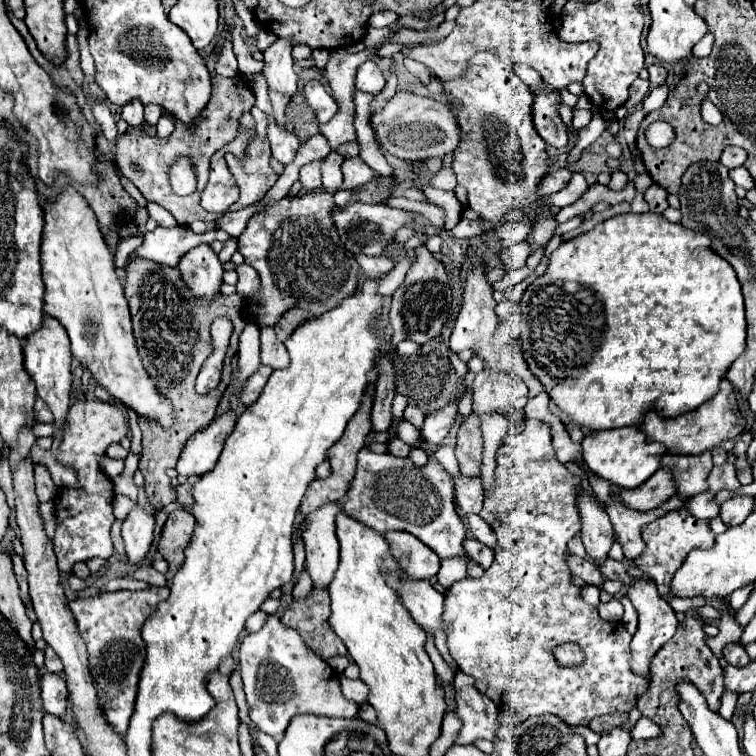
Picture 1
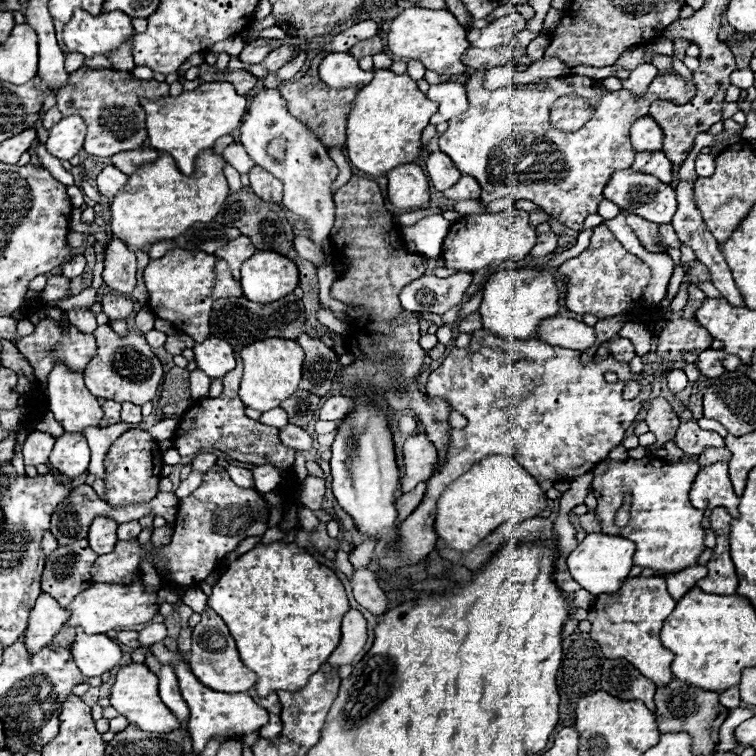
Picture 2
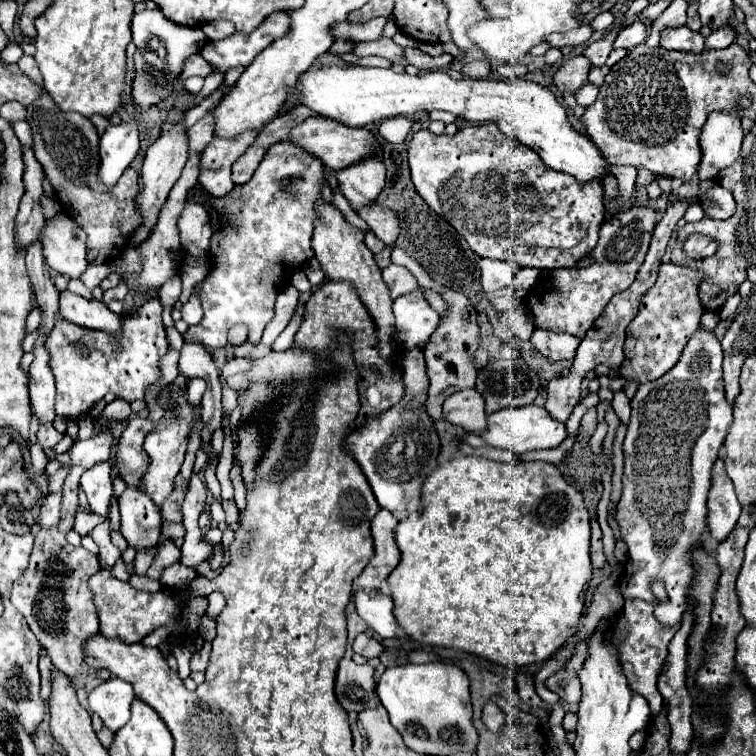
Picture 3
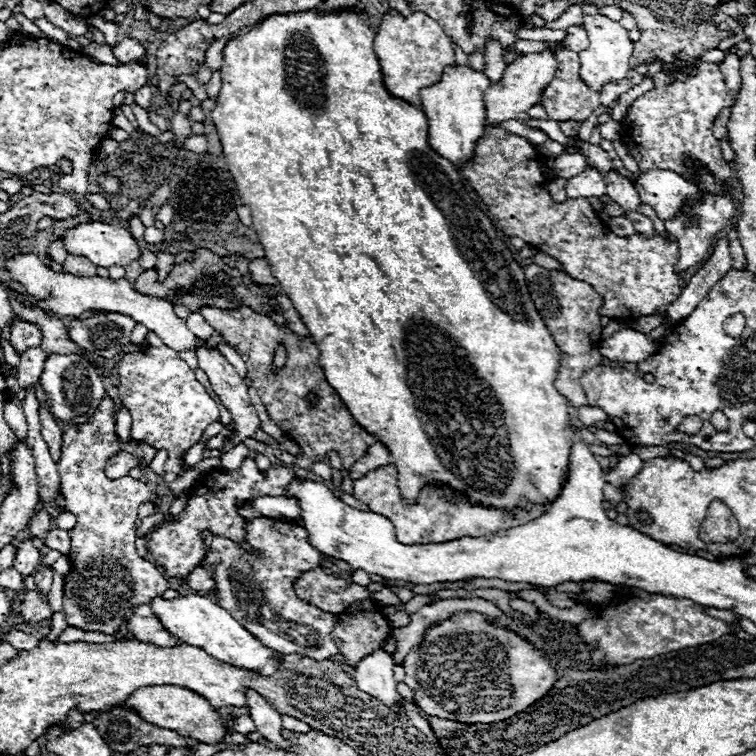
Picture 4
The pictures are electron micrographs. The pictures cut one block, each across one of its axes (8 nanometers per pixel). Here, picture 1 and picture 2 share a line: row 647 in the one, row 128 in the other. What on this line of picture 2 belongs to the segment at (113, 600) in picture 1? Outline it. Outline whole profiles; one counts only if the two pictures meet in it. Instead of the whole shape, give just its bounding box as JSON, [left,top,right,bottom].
[56,68,170,158]

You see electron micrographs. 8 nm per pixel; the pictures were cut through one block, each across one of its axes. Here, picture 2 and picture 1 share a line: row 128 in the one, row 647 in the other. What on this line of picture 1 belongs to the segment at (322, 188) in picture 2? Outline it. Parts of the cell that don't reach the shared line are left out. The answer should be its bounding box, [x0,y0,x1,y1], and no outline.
[238,614,358,742]

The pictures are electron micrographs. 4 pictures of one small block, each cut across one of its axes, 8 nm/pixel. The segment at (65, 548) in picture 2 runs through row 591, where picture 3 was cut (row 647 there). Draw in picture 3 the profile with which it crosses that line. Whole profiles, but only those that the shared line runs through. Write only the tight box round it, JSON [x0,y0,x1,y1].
[12,468,100,680]

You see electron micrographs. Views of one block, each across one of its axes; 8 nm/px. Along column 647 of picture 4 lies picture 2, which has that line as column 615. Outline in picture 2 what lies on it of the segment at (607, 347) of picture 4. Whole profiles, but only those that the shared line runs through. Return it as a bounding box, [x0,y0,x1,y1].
[606,336,636,362]

